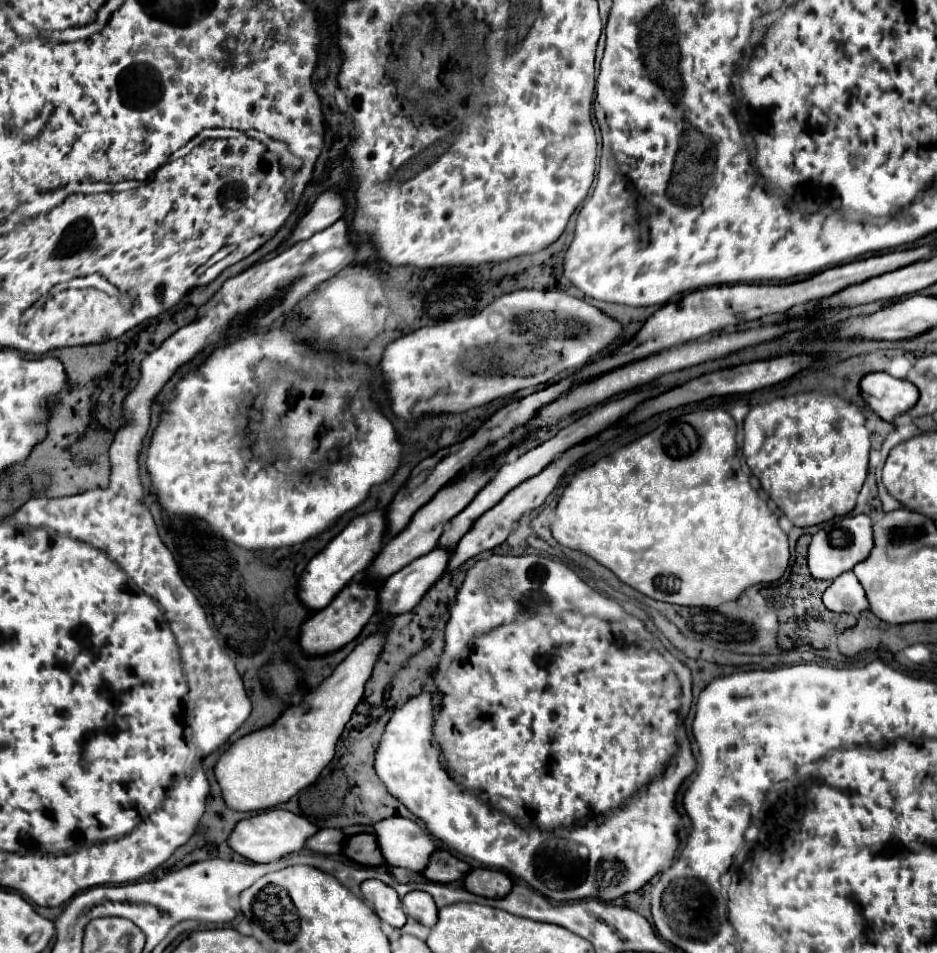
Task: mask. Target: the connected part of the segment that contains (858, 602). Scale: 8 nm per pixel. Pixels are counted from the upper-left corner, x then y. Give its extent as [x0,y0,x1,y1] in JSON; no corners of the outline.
[824,572,868,616]

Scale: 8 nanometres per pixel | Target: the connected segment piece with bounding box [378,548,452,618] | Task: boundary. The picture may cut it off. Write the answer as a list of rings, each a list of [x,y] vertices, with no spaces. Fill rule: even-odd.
[[[436,548],[430,554],[414,560],[404,570],[386,578],[386,584],[380,590],[380,612],[378,618],[384,614],[404,614],[412,610],[422,594],[430,590],[446,572],[448,562],[452,558],[452,550]]]

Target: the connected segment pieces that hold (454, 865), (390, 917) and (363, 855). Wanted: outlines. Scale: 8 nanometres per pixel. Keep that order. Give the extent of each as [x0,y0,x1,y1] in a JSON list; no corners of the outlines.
[[424,850,472,884],[362,880,406,928],[344,834,384,866]]

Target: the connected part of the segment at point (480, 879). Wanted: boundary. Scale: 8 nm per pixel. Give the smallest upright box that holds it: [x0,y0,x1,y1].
[464,868,514,898]

